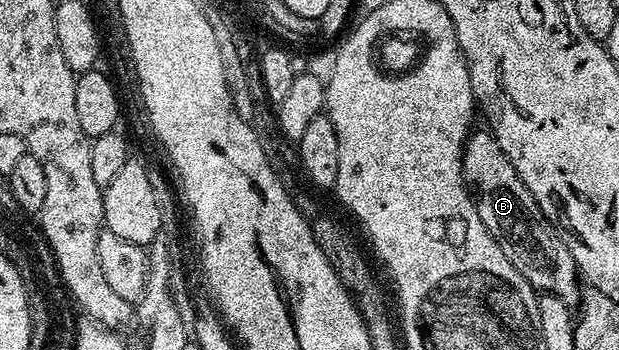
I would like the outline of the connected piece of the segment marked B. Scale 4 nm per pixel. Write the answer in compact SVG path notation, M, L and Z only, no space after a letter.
M472 129L463 143L463 182L471 191L481 224L501 244L501 252L509 256L513 268L537 292L552 294L567 307L574 307L581 297L581 275L563 237L541 212L537 200L525 188L521 176L509 164L509 156L501 152L490 129Z

